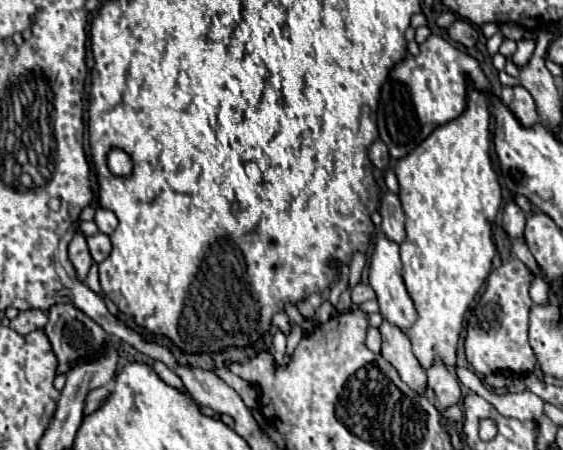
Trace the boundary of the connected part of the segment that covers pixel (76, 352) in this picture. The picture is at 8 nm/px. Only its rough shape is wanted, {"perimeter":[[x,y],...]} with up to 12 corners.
{"perimeter":[[70,302],[48,310],[44,332],[58,372],[110,338]]}

